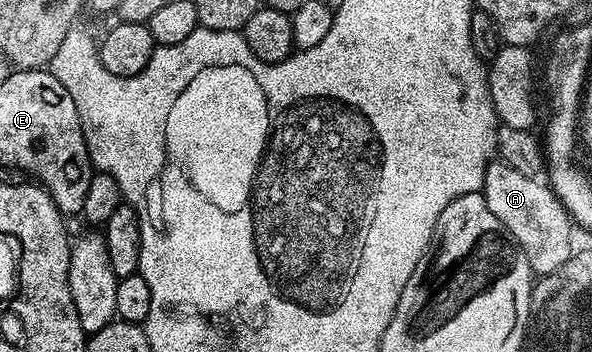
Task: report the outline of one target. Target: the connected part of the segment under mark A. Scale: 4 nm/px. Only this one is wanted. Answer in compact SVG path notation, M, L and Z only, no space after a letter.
M500 160L488 163L482 193L489 211L510 232L520 244L524 256L528 258L531 271L538 276L550 274L573 254L572 219L557 193L542 184L537 177L524 176L518 169Z

